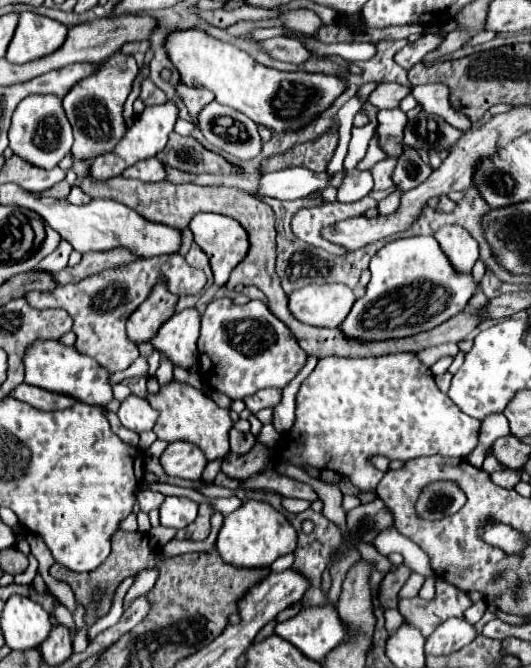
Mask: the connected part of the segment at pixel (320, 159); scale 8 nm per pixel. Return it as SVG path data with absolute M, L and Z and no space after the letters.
M335 121L331 125L331 129L325 131L323 135L319 135L315 141L297 143L285 153L271 155L271 157L263 159L261 167L259 167L261 173L279 171L279 169L287 169L287 167L305 167L305 169L317 171L317 173L325 171L327 161L333 157L337 141L339 141L337 127L339 127L339 123Z

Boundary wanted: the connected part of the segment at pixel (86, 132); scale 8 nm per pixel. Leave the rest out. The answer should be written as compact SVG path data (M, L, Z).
M113 53L111 57L99 63L93 75L75 83L75 87L71 87L71 91L63 97L65 115L73 127L75 141L73 141L71 153L75 159L95 159L97 155L113 151L113 147L121 141L121 137L127 131L121 115L123 103L131 93L131 85L137 73L139 73L139 67L131 55Z

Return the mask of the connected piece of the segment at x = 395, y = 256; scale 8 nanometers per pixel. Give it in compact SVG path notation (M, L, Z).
M409 237L395 239L381 247L369 263L371 281L365 287L365 295L351 307L341 333L349 339L385 341L411 337L451 319L461 313L469 299L477 293L479 283L473 275L461 275L443 255L435 237Z

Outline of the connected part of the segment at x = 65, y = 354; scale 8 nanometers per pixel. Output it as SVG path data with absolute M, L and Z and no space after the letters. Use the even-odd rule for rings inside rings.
M41 339L27 347L23 363L27 385L41 387L51 393L61 393L87 405L107 405L113 399L109 372L94 359L79 353L73 345L63 345L61 341L53 339Z

